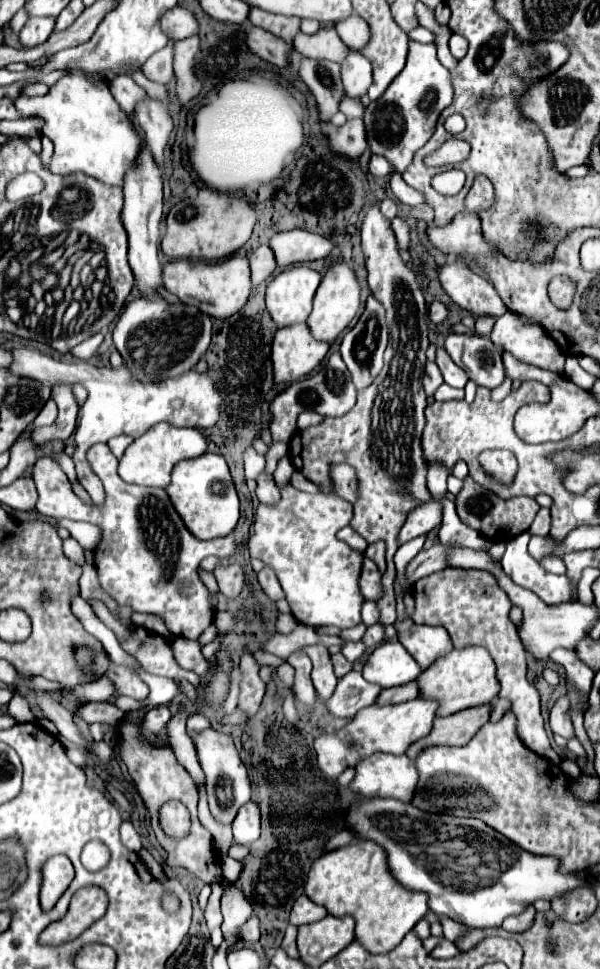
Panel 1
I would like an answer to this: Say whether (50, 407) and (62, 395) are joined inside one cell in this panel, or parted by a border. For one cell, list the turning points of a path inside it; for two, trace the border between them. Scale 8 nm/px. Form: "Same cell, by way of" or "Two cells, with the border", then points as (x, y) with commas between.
Two cells, with the border (33, 429), (51, 426), (55, 422), (59, 409), (52, 395)

